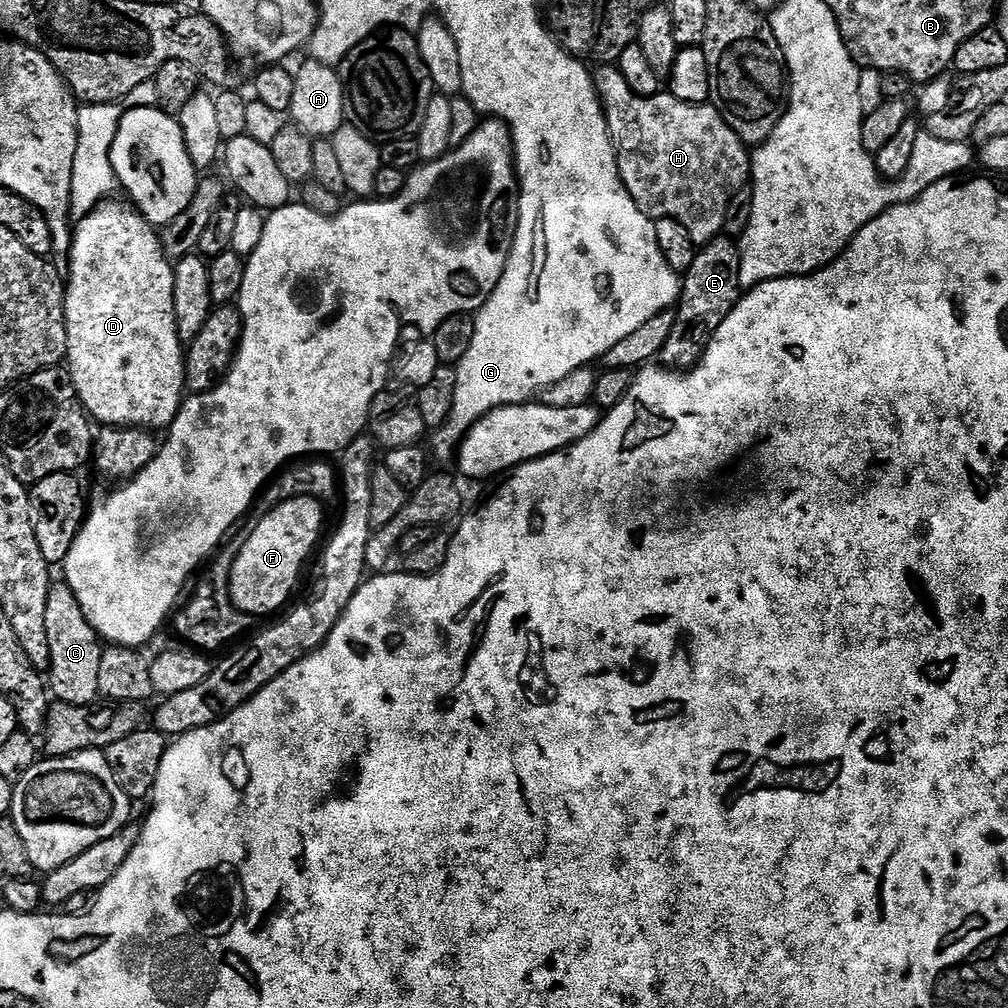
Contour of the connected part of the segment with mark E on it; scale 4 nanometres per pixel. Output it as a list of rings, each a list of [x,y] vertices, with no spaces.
[[[721,234],[697,251],[694,266],[683,273],[674,330],[666,346],[662,346],[659,363],[673,370],[695,368],[696,363],[704,357],[704,347],[718,326],[726,322],[730,310],[734,310],[741,295],[740,249],[735,239]]]

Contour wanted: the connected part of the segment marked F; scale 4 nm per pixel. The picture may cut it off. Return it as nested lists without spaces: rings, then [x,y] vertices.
[[[299,496],[281,499],[275,507],[263,513],[265,516],[253,526],[244,545],[239,545],[228,575],[232,605],[239,612],[247,612],[252,618],[268,616],[291,598],[308,555],[320,540],[320,531],[324,528],[324,508],[325,505],[312,496]]]

